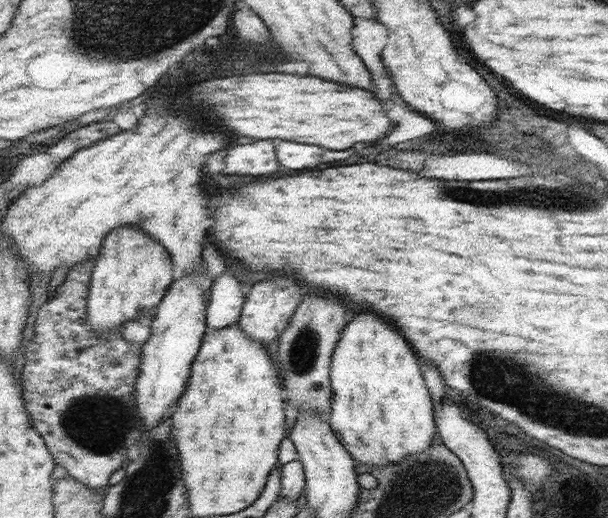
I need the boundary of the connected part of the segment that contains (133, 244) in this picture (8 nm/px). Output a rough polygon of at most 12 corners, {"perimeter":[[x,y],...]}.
{"perimeter":[[145,230],[109,232],[87,320],[97,334],[155,312],[174,281]]}

